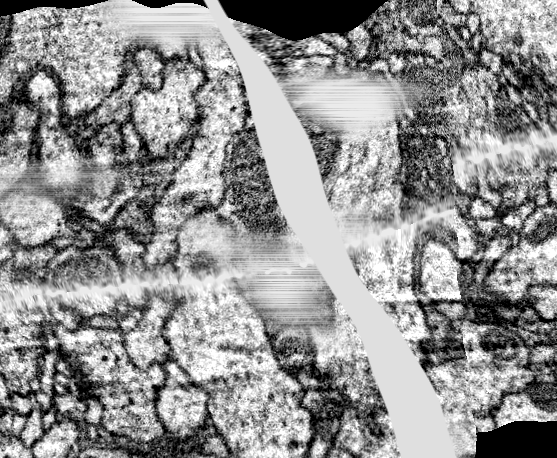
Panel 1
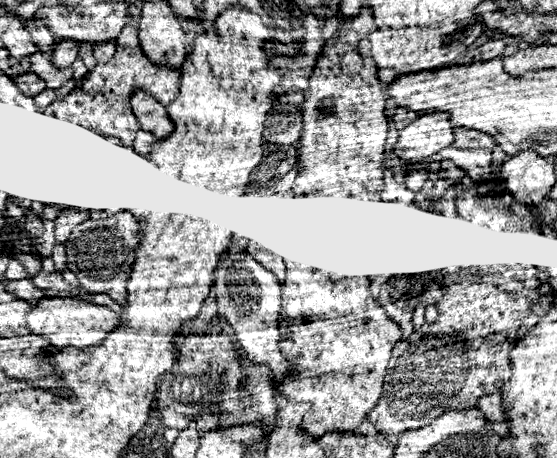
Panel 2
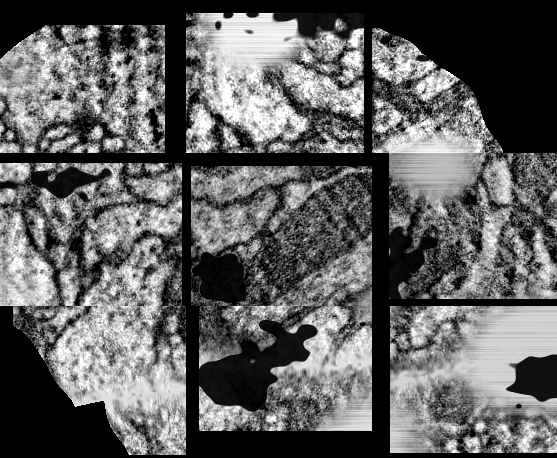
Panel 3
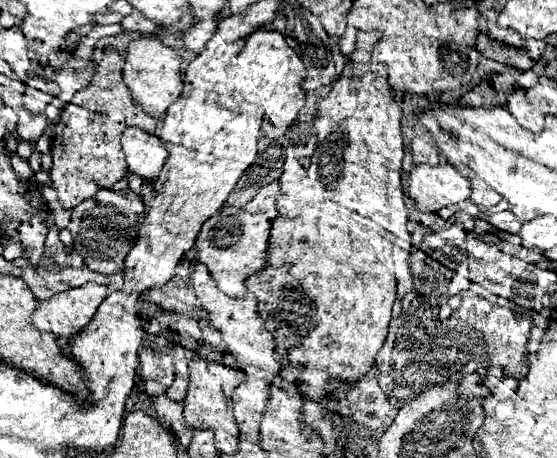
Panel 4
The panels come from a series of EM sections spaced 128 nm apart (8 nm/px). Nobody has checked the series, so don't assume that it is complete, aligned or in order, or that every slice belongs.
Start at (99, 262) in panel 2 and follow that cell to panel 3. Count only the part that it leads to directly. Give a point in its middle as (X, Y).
(202, 133)

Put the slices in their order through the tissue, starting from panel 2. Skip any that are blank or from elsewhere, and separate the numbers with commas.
2, 4, 1, 3

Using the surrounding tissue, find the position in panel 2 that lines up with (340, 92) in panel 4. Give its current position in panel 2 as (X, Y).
(323, 83)

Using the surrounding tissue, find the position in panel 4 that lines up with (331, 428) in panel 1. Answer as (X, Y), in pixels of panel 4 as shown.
(324, 56)

